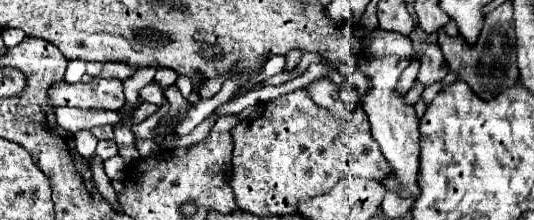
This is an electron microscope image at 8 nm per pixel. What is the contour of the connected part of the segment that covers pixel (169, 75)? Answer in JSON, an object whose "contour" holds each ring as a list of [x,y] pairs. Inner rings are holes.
{"contour":[[[158,68],[154,80],[156,80],[162,88],[166,88],[166,86],[170,86],[170,84],[176,82],[176,76],[178,76],[178,74],[176,74],[176,72],[170,72],[168,68]]]}

